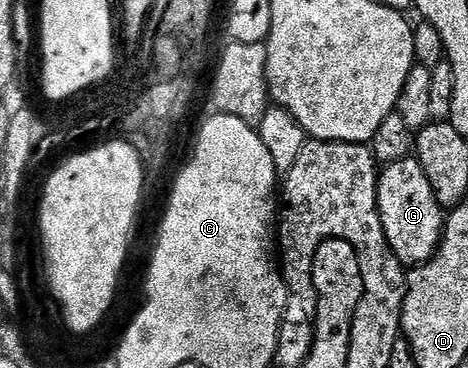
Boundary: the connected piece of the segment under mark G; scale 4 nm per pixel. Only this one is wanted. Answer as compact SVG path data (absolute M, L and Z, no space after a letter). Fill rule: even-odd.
M416 157L387 163L380 168L377 176L377 208L383 221L383 233L387 233L387 241L402 265L412 269L433 258L441 246L446 212L439 205L435 189L431 189L431 181L427 181L427 173L423 173L423 165L419 165Z

